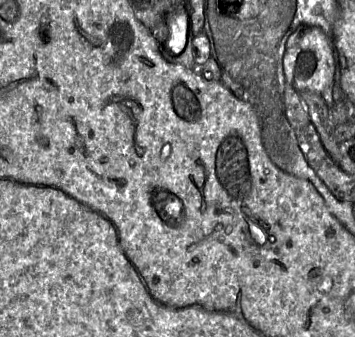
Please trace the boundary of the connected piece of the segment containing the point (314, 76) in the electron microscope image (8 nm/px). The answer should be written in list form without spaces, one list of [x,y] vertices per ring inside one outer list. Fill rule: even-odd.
[[[309,27],[295,47],[286,49],[283,72],[286,83],[292,85],[297,92],[322,94],[334,81],[335,58],[331,36],[319,27]]]

